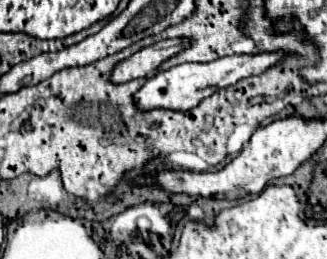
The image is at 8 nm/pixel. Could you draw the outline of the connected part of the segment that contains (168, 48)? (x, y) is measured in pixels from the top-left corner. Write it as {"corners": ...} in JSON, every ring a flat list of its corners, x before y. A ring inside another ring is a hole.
{"corners":[[166,39,166,41,158,41,150,47,144,47,138,53,134,53,130,59,124,59,122,63,116,65,116,69,112,73,112,81,126,83,126,81,132,81,138,77,150,77,156,73,160,63,178,55,186,47,190,47,188,39]]}

